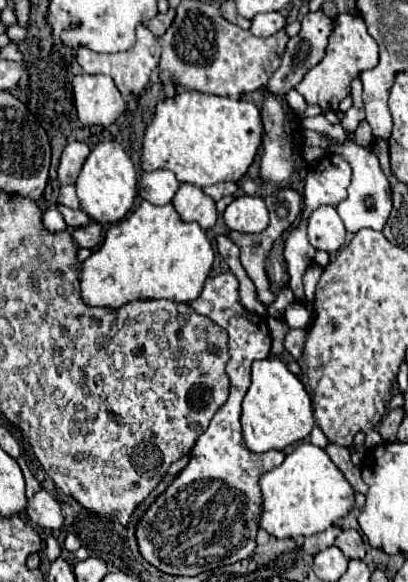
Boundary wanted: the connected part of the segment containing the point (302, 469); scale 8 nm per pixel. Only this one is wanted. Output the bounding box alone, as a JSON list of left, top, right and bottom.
[260,442,356,538]

